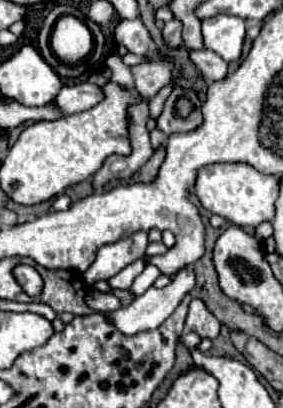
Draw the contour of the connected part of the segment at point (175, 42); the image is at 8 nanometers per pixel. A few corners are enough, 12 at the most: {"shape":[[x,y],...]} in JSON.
{"shape":[[182,21],[164,25],[164,39],[170,47],[182,47]]}

